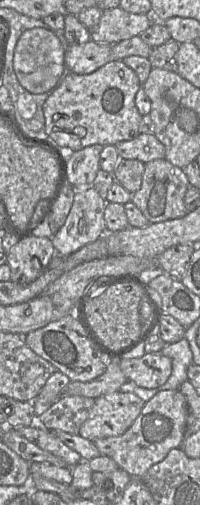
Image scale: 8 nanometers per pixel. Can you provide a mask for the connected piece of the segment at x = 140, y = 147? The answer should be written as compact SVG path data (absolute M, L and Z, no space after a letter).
M140 133L128 141L121 141L115 145L123 159L135 159L147 163L165 158L165 147L154 134Z

